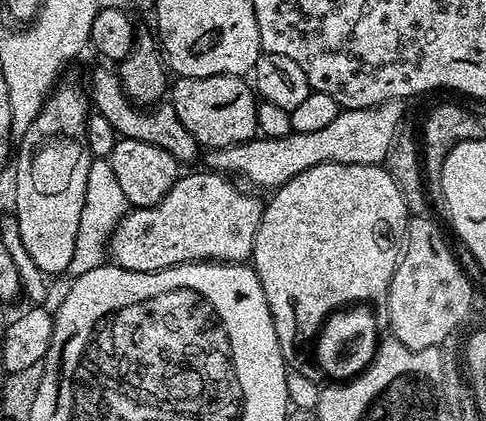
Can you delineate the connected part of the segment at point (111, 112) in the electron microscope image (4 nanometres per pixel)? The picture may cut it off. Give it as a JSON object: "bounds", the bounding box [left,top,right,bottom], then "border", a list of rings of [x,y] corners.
{"bounds":[90,67,202,165],"border":[[[96,67],[92,71],[92,91],[90,90],[90,103],[95,114],[106,117],[110,125],[114,125],[117,136],[126,139],[146,141],[150,145],[158,145],[158,149],[166,149],[170,157],[174,157],[177,163],[187,165],[196,159],[196,154],[202,151],[197,139],[178,121],[178,113],[174,113],[171,102],[164,101],[151,109],[145,109],[132,100],[127,99],[120,84],[119,74],[108,67]]]}

